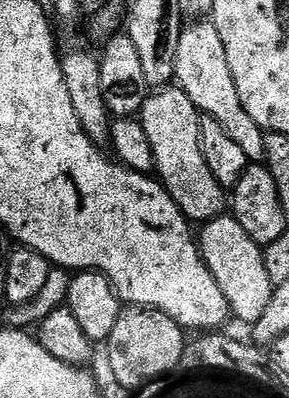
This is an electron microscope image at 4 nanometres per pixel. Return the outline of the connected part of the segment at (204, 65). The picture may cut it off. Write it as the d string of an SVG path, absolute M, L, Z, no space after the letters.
M202 18L197 22L190 22L183 27L180 34L180 47L176 50L176 74L174 75L177 87L192 98L202 116L211 116L224 126L228 138L244 150L247 161L262 162L266 159L264 152L264 138L266 133L244 110L244 102L240 102L240 94L236 94L236 82L232 82L232 70L228 70L228 54L224 54L224 41L220 33L209 19Z

